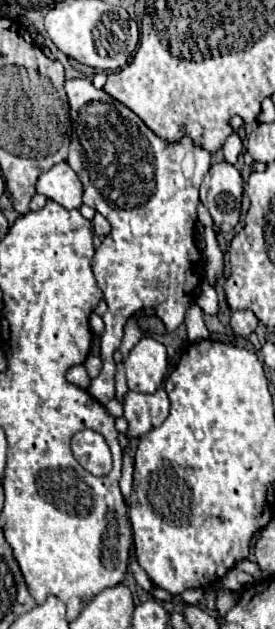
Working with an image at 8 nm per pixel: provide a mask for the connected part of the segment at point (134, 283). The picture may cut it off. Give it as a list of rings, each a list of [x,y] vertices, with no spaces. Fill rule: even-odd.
[[[86,78],[66,80],[66,94],[72,118],[72,142],[70,142],[70,156],[66,162],[82,182],[84,188],[82,202],[86,204],[86,198],[94,198],[94,210],[100,212],[112,224],[112,232],[104,238],[92,260],[92,272],[96,276],[100,290],[104,292],[108,310],[104,314],[106,330],[102,334],[102,344],[100,344],[100,358],[104,362],[104,368],[88,388],[88,392],[100,404],[108,404],[114,398],[114,374],[116,374],[116,362],[112,354],[120,346],[126,320],[134,312],[154,306],[166,330],[172,332],[184,322],[184,312],[194,302],[196,296],[194,290],[198,288],[202,278],[200,252],[194,246],[196,206],[200,202],[198,186],[204,174],[210,170],[212,156],[200,146],[194,146],[188,138],[184,138],[180,144],[164,142],[146,124],[142,124],[142,120],[130,108],[108,96],[104,90],[94,88],[94,84]],[[110,202],[118,202],[118,206],[110,210]]]

